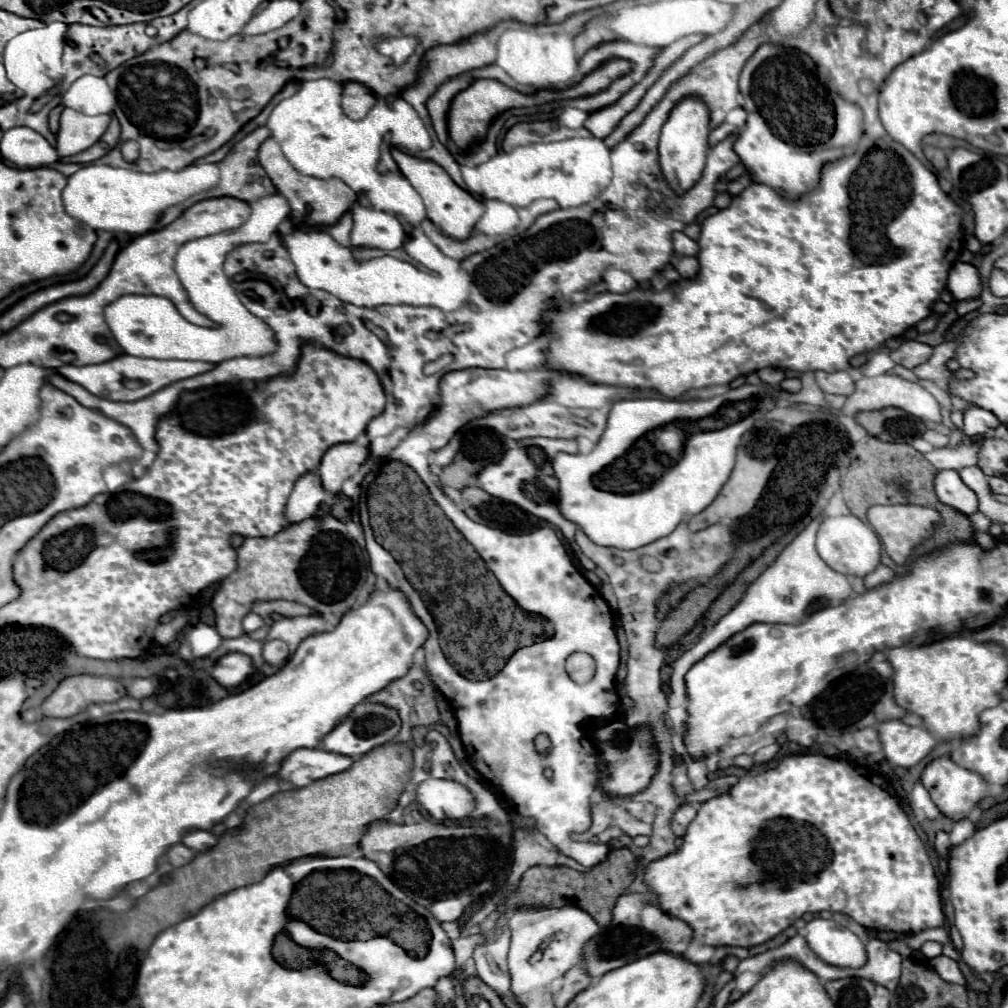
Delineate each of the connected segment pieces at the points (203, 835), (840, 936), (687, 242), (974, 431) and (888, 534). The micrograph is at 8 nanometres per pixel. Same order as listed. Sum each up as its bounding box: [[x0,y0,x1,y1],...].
[[181,830,217,852],[805,918,867,968],[673,232,699,256],[963,406,999,438],[867,504,939,564]]

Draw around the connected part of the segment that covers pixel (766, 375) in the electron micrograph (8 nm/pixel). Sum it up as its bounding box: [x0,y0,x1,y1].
[757,368,785,384]

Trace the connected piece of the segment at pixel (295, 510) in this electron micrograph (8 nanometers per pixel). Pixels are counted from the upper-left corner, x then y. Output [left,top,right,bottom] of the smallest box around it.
[285,474,327,524]

